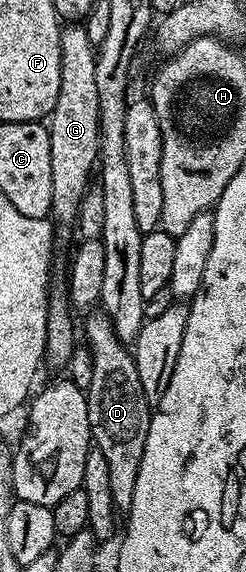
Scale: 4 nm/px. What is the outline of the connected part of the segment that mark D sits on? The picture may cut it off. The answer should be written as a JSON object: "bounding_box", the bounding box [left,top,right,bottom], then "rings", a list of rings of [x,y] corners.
{"bounding_box":[84,313,152,513],"rings":[[[90,313],[85,319],[84,343],[92,353],[92,385],[86,391],[90,437],[96,450],[104,453],[104,461],[108,464],[114,510],[126,513],[136,493],[136,473],[140,473],[140,457],[144,457],[152,407],[146,402],[144,389],[140,389],[131,348],[116,337],[109,317],[105,313]]]}

